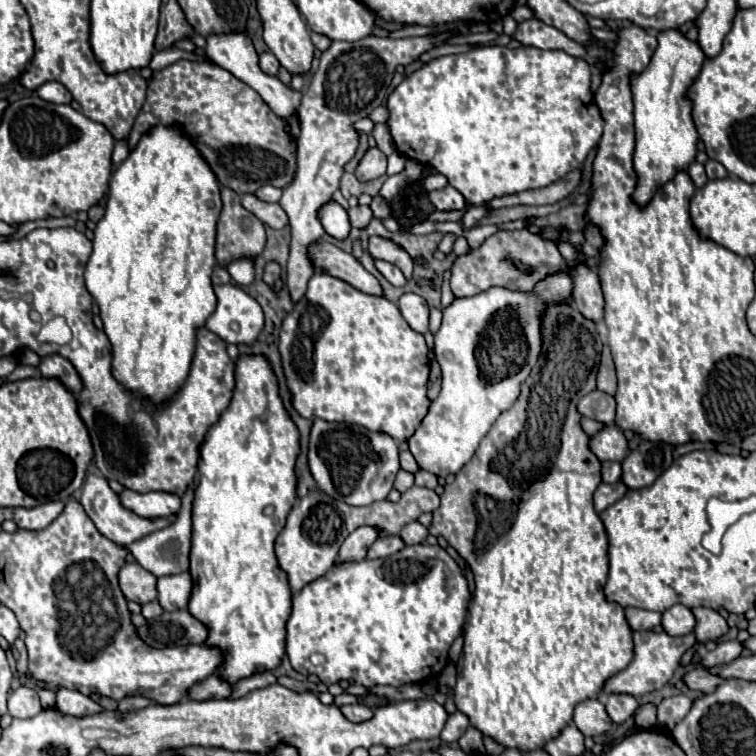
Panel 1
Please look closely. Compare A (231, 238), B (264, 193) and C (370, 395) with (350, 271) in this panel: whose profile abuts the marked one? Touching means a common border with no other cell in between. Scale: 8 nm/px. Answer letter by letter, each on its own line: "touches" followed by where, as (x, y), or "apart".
A: apart
B: apart
C: touches (349, 283)

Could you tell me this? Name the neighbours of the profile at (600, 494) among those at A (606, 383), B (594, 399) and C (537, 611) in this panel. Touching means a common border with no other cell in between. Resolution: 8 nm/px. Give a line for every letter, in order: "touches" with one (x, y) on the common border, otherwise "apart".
A: apart
B: apart
C: touches (592, 499)

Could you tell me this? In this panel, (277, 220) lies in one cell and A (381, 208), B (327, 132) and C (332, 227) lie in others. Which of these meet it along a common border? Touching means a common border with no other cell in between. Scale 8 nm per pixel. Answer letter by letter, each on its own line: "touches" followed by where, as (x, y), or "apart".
A: apart
B: touches (284, 212)
C: apart

